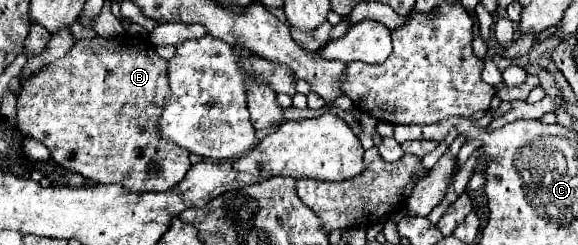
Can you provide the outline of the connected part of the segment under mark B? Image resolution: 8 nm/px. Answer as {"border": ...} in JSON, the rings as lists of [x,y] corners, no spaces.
{"border":[[[130,35],[76,41],[62,59],[46,65],[44,71],[34,75],[34,79],[22,87],[16,115],[18,129],[44,143],[56,163],[90,177],[94,183],[118,183],[130,193],[168,191],[178,185],[190,169],[190,153],[182,147],[172,147],[172,143],[164,143],[152,127],[152,119],[160,115],[164,95],[168,95],[168,77],[166,61],[154,51],[152,45],[144,43],[148,43],[146,37]]]}

